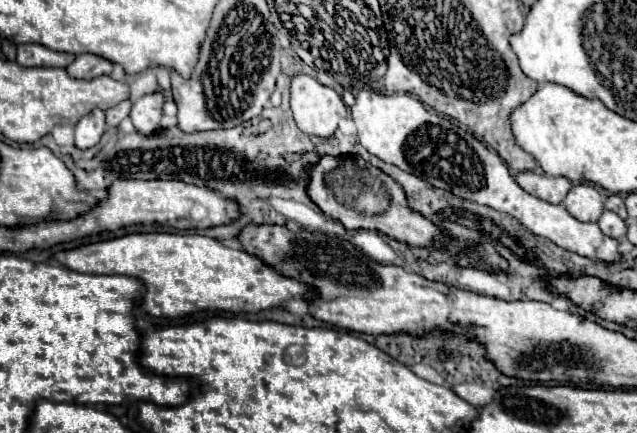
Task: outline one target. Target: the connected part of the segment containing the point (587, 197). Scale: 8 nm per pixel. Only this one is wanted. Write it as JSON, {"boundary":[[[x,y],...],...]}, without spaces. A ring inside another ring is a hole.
{"boundary":[[[580,183],[568,191],[562,205],[578,221],[598,221],[604,211],[604,197],[592,185]]]}

